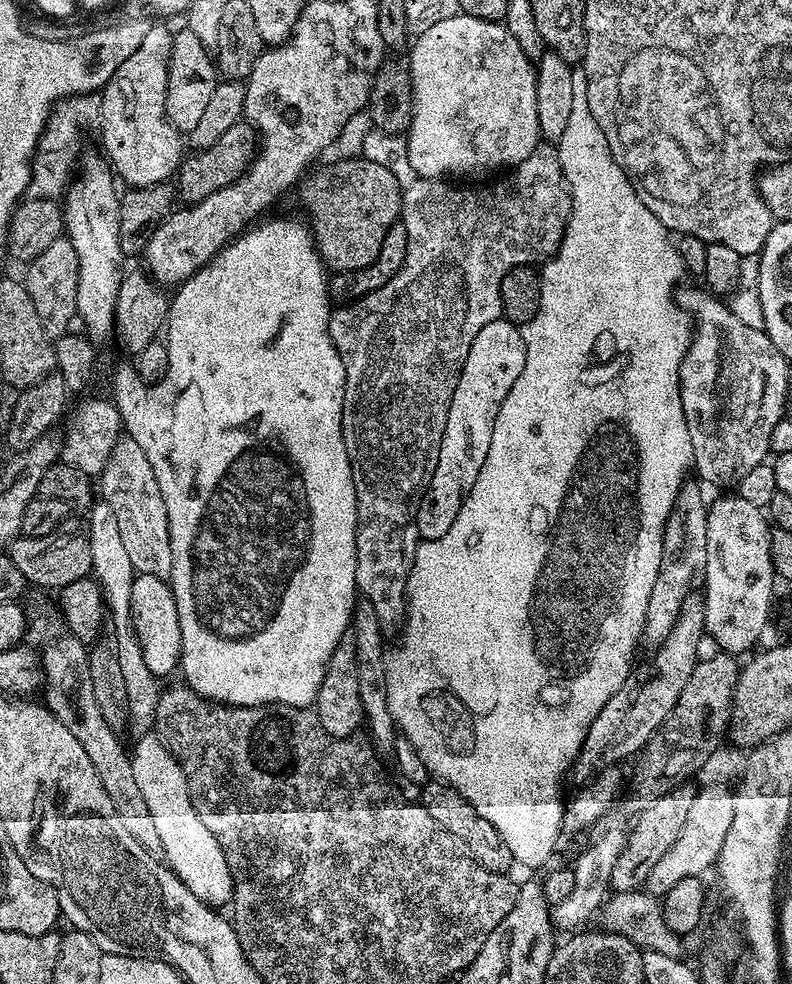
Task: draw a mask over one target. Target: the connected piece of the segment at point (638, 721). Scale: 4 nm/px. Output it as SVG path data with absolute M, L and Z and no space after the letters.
M693 590L682 602L682 610L670 632L655 645L656 653L645 664L637 663L633 667L626 682L618 686L614 698L610 698L610 702L602 706L598 718L594 718L582 750L576 756L576 763L570 769L573 777L591 778L600 769L619 765L619 760L639 753L644 743L660 729L662 722L666 722L670 710L674 710L674 702L678 702L690 674L694 674L696 661L701 659L700 639L705 639L705 636L704 598L699 591Z

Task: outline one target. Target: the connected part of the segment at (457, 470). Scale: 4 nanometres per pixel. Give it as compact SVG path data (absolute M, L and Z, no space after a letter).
M501 318L478 330L470 346L470 354L466 354L458 386L454 386L454 398L450 402L446 430L442 434L438 466L434 466L434 474L420 499L420 509L416 515L420 540L442 538L442 534L454 526L454 518L458 518L458 510L466 494L470 494L478 478L478 470L482 470L482 462L486 462L490 434L494 434L494 418L498 418L498 410L506 394L510 394L510 386L518 382L518 374L522 374L525 362L524 334L511 320Z

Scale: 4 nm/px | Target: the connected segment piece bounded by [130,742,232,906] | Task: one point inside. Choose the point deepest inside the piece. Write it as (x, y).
(193, 852)

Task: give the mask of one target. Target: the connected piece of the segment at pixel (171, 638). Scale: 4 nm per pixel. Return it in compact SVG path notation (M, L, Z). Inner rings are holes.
M153 574L137 575L130 590L130 610L146 666L150 666L150 670L154 670L154 674L161 678L167 678L172 671L175 673L180 666L182 626L178 626L178 602L174 602L171 583Z

